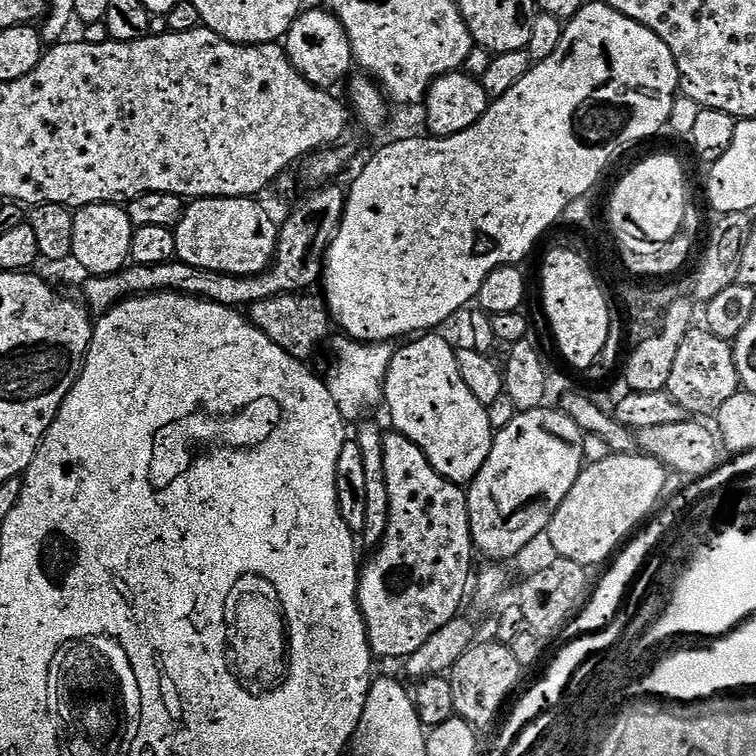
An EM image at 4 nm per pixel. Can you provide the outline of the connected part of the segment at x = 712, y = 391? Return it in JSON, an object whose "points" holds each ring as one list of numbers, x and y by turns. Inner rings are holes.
{"points":[[708,327,689,328,686,338,682,338,682,346,678,346,674,367,670,369,670,382,666,391,672,397,672,401,682,406,685,413,693,417,712,418,736,392,741,391,741,388,733,345,712,333]]}

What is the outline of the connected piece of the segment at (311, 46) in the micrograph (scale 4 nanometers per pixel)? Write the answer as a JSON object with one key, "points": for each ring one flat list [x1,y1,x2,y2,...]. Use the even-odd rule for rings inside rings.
{"points":[[323,6,301,11,298,19,293,22,292,29,282,41,282,47,292,59,293,66,316,88,335,89,335,84,349,79,354,68,354,57,350,38,342,22],[349,71,349,72,348,72]]}

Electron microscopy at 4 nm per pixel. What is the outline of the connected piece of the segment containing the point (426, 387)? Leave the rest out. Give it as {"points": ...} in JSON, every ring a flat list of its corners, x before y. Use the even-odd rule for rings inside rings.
{"points":[[420,334,405,344,408,344,405,348,397,347,384,383,384,404,392,415,391,427,417,444,422,454,426,454,430,466,438,470,438,474,455,484,467,485,478,474,478,470,482,470,492,449,494,427,492,428,492,420,488,417,489,409,478,402,478,398,470,394,470,386,462,382,456,350,444,338,438,334]]}

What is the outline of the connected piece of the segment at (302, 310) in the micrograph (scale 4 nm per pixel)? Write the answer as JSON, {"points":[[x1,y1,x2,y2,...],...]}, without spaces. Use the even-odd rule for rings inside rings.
{"points":[[291,292,274,298,262,298,262,302,247,305,246,315,262,334,270,338,286,354,290,354,301,362,311,361,311,356,320,348,324,339,329,339,328,331,334,328,334,321,328,313,328,305,324,303,323,295],[328,336,328,337,327,337]]}

